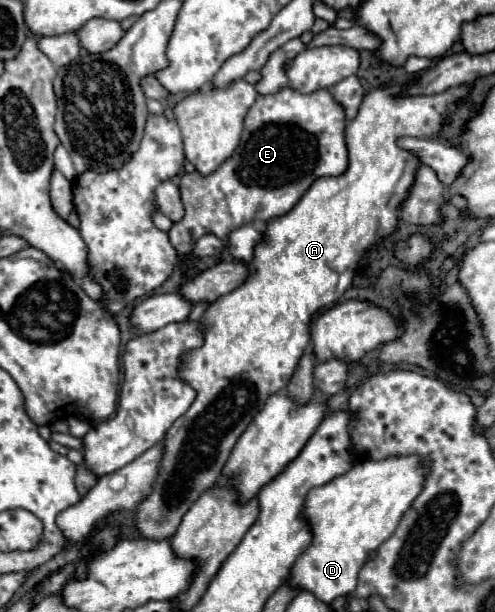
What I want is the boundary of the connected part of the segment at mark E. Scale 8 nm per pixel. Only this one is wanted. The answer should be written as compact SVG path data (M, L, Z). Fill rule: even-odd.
M282 88L278 94L258 96L256 104L246 114L242 140L236 152L210 176L202 176L198 172L182 176L180 196L184 202L186 216L182 222L176 222L168 232L172 246L178 250L178 254L190 254L194 244L208 232L224 240L232 230L244 226L246 222L272 220L286 214L316 178L340 176L346 172L348 150L344 140L344 128L344 108L332 98L330 90L302 94L294 88Z

